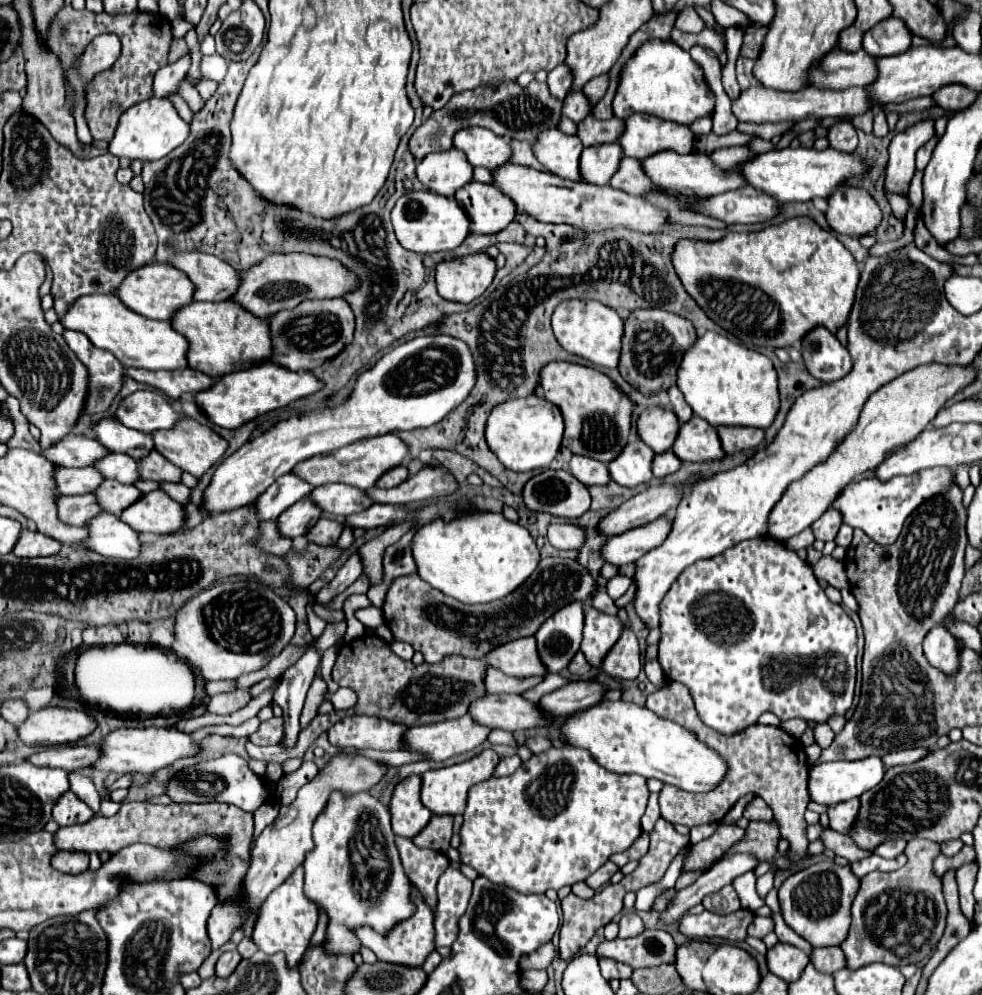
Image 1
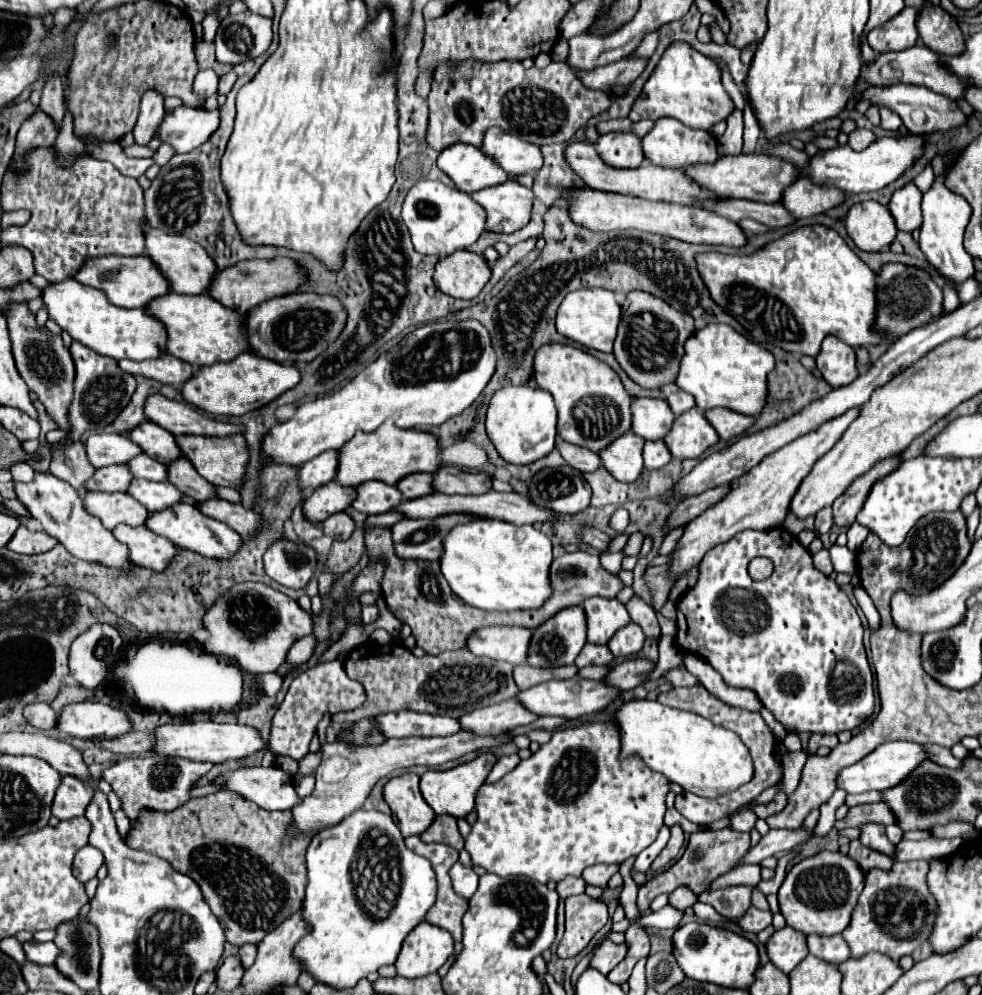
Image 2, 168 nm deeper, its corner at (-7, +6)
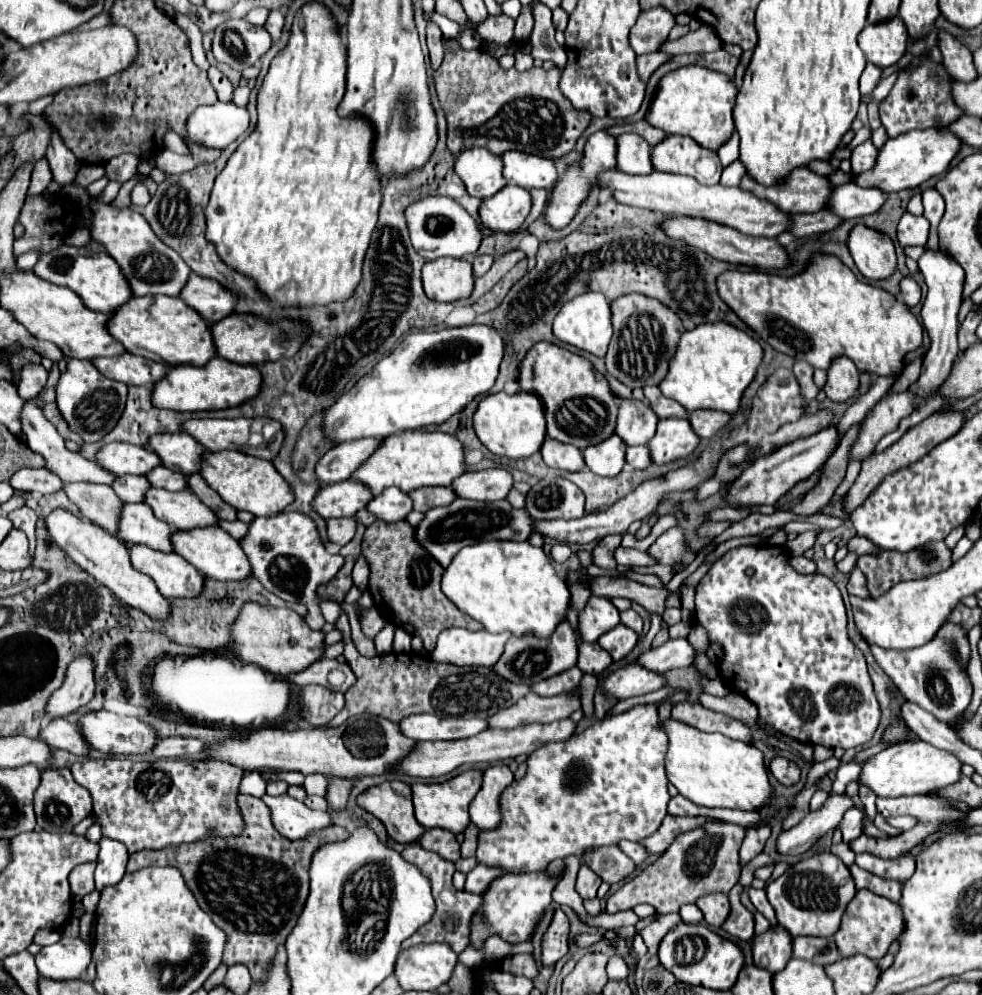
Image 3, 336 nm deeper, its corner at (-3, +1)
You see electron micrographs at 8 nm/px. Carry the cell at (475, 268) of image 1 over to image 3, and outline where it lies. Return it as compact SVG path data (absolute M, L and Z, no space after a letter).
M435 259L423 267L423 289L433 301L459 301L473 293L473 265L465 259Z

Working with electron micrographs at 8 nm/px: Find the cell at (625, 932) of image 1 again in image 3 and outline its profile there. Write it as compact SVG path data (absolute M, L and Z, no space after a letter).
M709 823L705 827L679 835L673 845L653 865L645 867L639 875L629 879L619 891L611 895L611 909L633 909L639 903L649 903L657 913L679 911L683 903L695 903L709 893L729 893L739 881L741 863L739 847L745 837L745 827L733 823Z

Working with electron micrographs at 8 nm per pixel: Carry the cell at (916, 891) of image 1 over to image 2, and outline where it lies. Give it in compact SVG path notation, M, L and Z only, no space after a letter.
M895 862L889 872L871 870L865 874L865 888L849 926L843 930L843 938L853 958L861 958L867 952L881 952L899 960L927 940L933 930L935 910L935 898L927 888L927 862Z

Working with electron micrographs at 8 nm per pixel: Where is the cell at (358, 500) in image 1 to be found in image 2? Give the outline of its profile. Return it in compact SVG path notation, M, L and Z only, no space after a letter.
M365 482L357 486L353 508L365 514L383 514L397 508L403 500L405 498L397 486L389 486L383 482Z

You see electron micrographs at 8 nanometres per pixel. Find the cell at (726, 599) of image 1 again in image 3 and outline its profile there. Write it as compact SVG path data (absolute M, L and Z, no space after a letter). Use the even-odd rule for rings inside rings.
M753 545L753 547L737 547L737 549L727 551L719 561L715 561L711 565L707 575L701 579L701 583L695 589L693 621L707 629L707 635L709 635L711 643L721 647L723 655L719 657L719 669L721 669L721 677L723 677L725 685L729 685L731 689L743 693L751 703L755 703L757 709L759 709L759 717L769 727L773 727L775 731L779 731L779 733L783 733L783 735L787 735L791 739L797 739L801 743L807 743L807 745L827 745L827 747L843 747L843 749L863 745L863 743L867 743L873 737L873 733L875 733L875 729L879 725L881 711L879 711L879 703L877 703L875 693L873 693L871 677L867 673L865 657L853 645L853 641L849 637L849 631L847 631L847 611L845 611L845 603L843 603L841 591L835 587L835 583L829 577L825 577L821 573L815 573L815 575L801 575L801 573L797 573L791 567L791 563L789 563L787 549L777 547L777 545L759 545L759 547ZM747 567L755 569L753 577L745 575Z

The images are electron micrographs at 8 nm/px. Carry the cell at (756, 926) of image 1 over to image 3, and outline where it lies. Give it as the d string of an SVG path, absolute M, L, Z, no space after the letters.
M737 883L731 891L729 891L729 899L731 899L731 913L727 917L727 921L723 923L723 929L733 935L733 937L739 937L743 941L749 941L753 937L753 927L755 927L755 919L753 919L753 913L747 911L741 901L739 901L739 895L743 893L743 885Z

